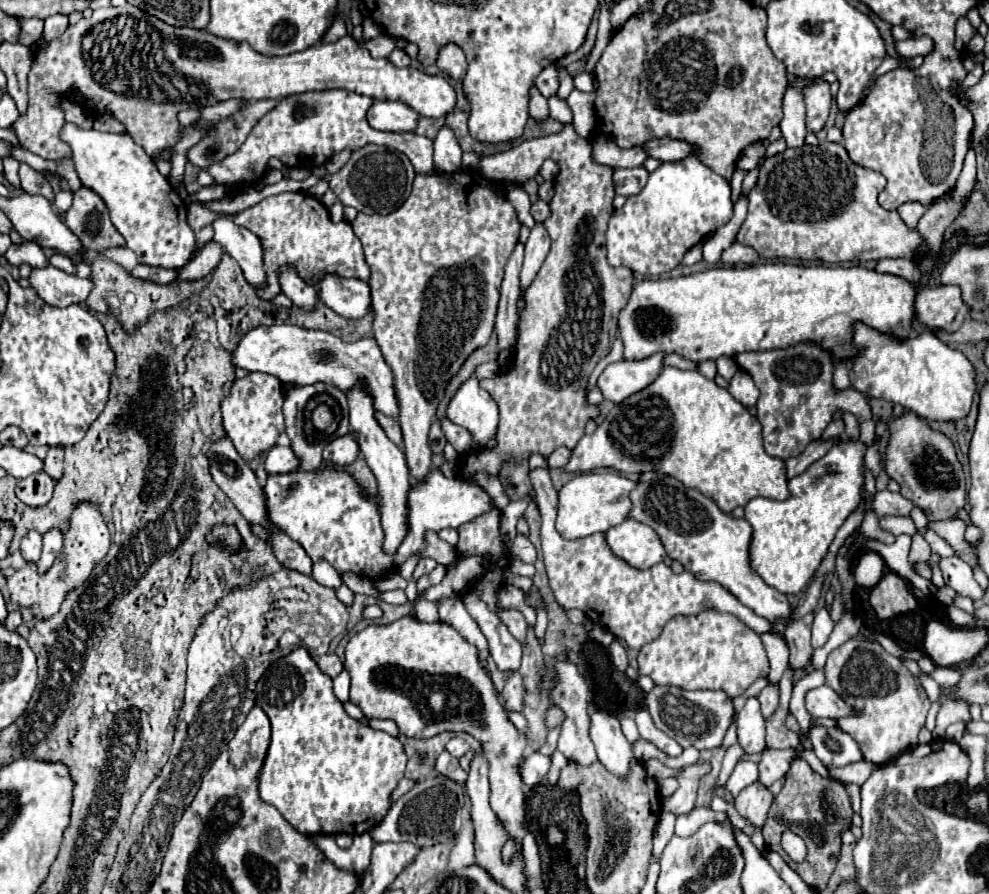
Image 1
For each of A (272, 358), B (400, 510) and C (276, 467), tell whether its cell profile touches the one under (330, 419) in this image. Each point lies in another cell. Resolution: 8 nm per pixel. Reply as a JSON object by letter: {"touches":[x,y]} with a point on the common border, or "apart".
{"A":{"touches":[320,382]},"B":{"touches":[348,412]},"C":{"touches":[295,456]}}

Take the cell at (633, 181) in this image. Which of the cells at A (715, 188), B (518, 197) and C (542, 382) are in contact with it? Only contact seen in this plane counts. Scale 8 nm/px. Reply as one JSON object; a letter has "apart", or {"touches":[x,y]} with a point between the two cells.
{"A":{"touches":[642,189]},"B":"apart","C":{"touches":[613,182]}}

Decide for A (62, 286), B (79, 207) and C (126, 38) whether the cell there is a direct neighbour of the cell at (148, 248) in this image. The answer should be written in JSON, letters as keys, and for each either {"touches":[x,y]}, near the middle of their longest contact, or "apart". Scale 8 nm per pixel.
{"A":"apart","B":{"touches":[108,212]},"C":{"touches":[138,144]}}

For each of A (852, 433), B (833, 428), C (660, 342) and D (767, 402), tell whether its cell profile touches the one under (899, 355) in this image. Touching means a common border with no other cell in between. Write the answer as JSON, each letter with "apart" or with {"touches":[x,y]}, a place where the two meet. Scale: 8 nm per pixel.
{"A":"apart","B":"apart","C":{"touches":[873,329]},"D":{"touches":[858,390]}}

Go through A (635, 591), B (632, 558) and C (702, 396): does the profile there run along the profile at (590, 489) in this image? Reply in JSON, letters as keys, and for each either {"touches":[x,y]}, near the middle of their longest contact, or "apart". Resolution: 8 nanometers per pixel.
{"A":{"touches":[560,533]},"B":{"touches":[617,524]},"C":{"touches":[603,467]}}

